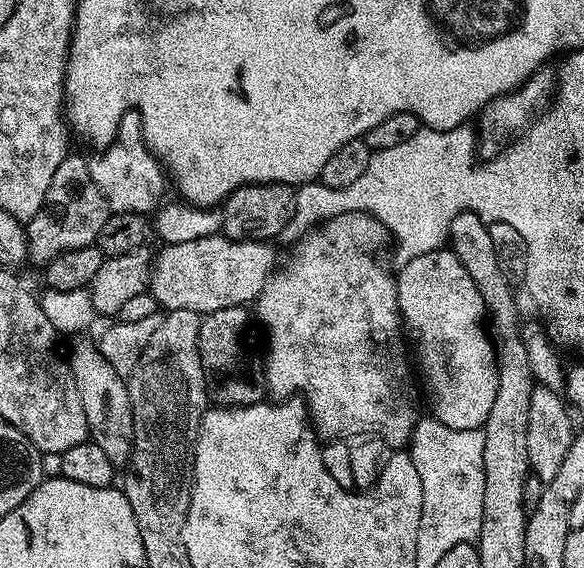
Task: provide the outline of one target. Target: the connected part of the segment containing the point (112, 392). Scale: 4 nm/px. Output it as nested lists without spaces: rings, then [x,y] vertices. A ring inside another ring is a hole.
[[[94,345],[80,348],[68,359],[68,366],[69,382],[76,396],[76,403],[86,420],[89,442],[100,445],[100,449],[108,456],[108,461],[114,463],[115,468],[125,468],[134,451],[132,401],[128,397],[126,379],[118,375],[116,369],[108,365],[108,361],[104,361],[104,357]]]

